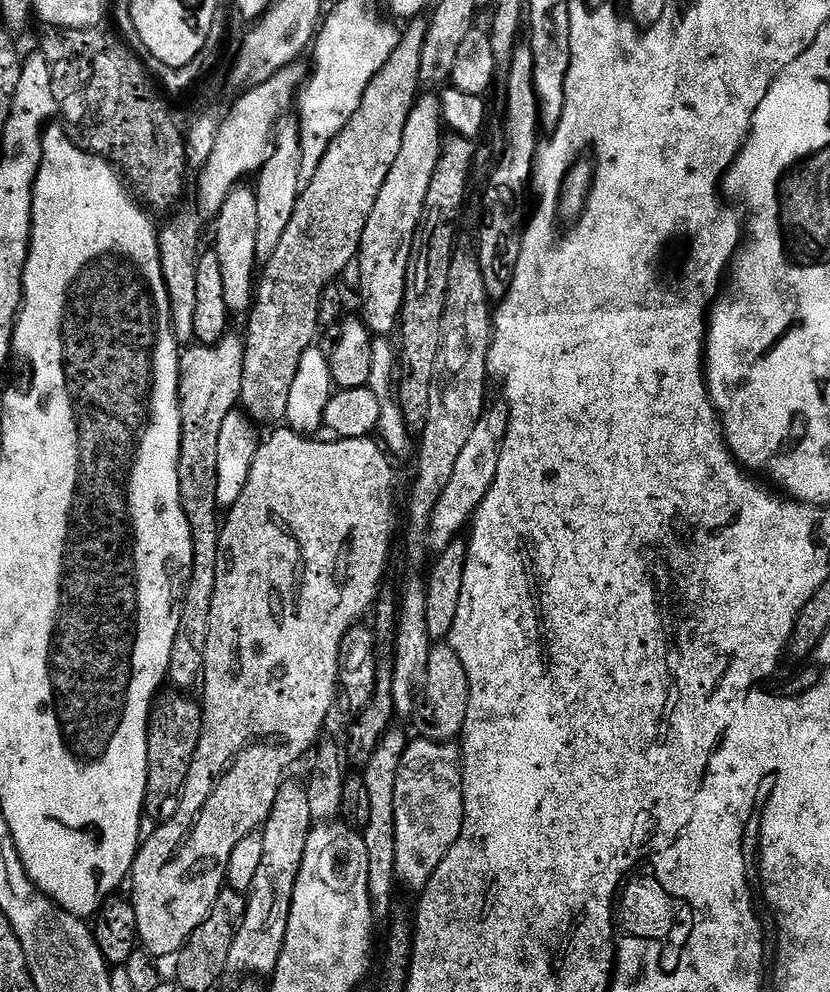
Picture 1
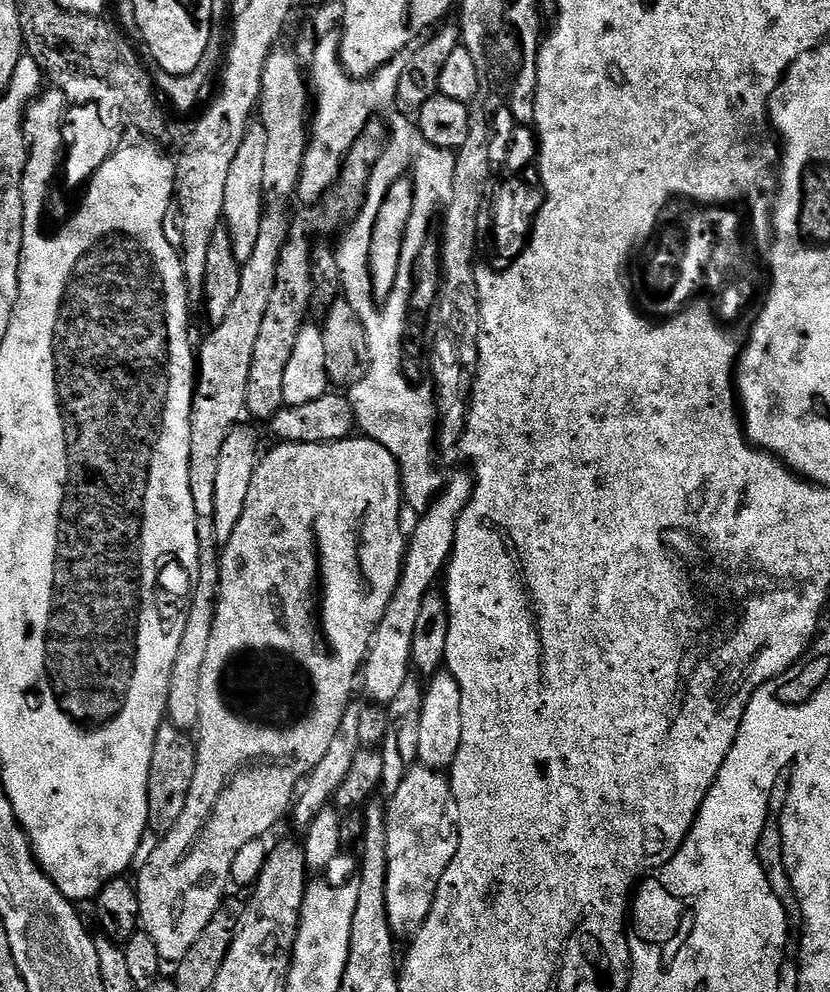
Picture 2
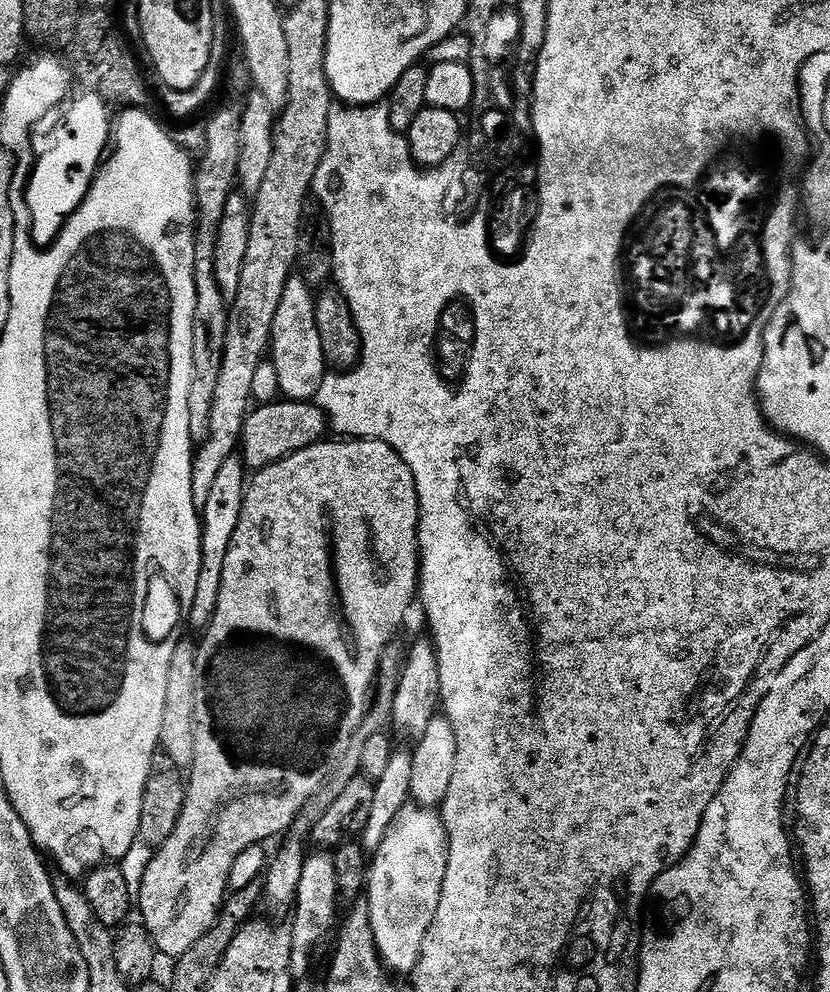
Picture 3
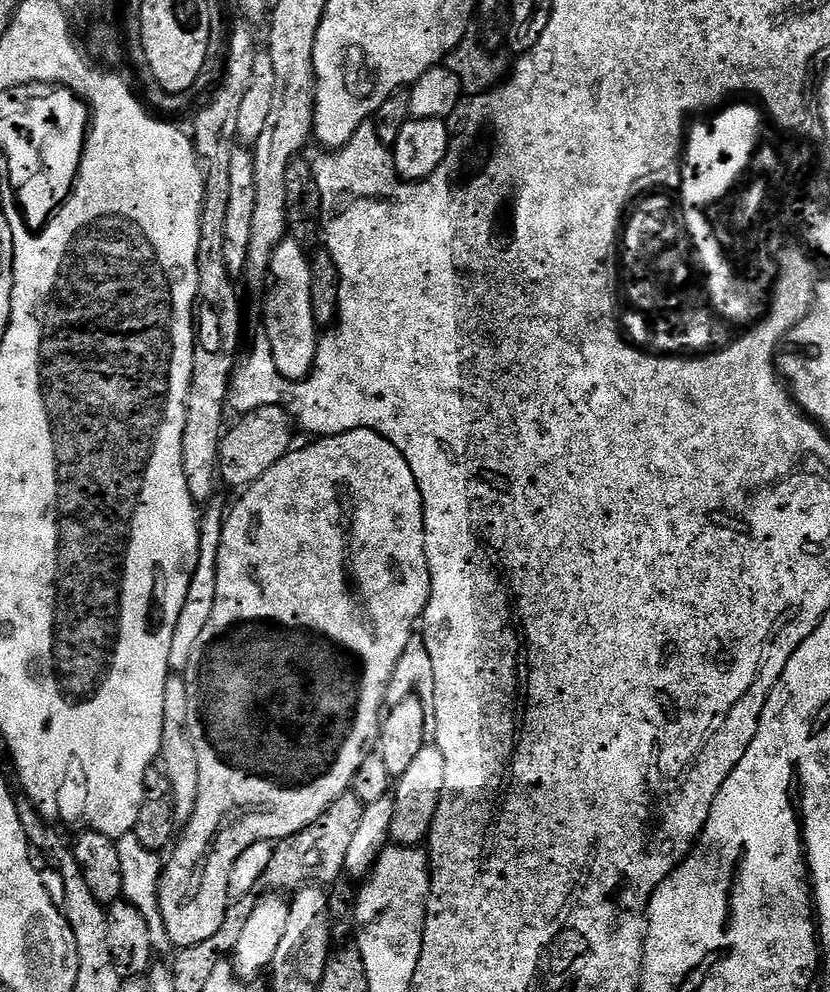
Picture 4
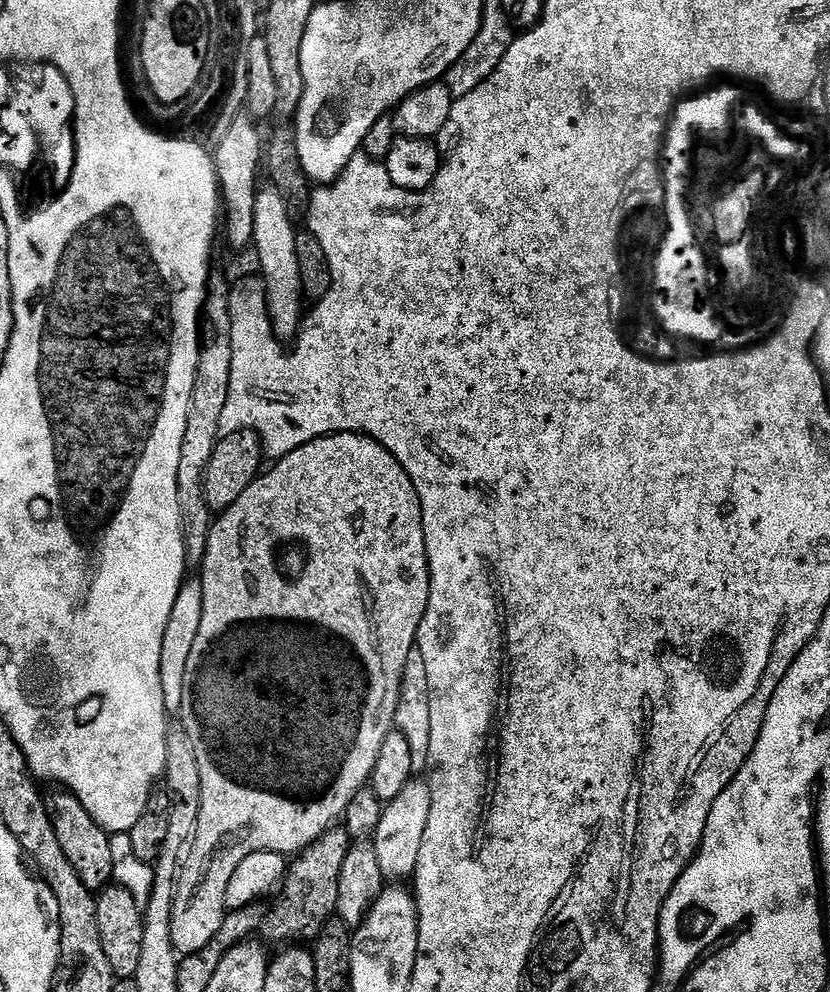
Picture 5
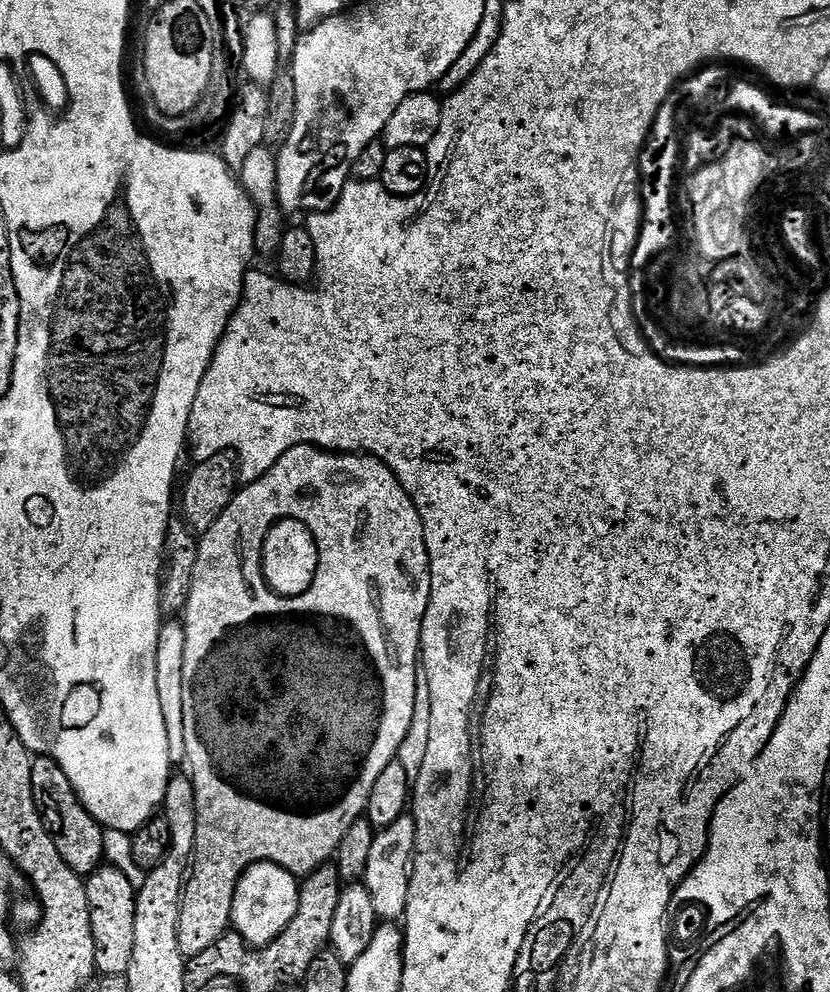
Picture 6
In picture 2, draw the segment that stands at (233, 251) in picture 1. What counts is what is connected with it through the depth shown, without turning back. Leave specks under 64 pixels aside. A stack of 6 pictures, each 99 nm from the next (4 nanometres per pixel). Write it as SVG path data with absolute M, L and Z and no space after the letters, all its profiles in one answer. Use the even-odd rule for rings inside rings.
M256 122L249 127L238 154L230 165L226 179L225 208L222 219L223 227L230 234L237 260L243 262L250 258L254 245L258 242L258 230L262 228L262 218L266 211L266 193L264 191L264 167L266 166L266 130L264 125Z

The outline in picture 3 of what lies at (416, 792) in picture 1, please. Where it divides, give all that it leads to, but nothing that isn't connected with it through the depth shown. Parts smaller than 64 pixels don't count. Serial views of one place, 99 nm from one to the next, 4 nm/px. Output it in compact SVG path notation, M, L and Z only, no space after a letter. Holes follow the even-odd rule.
M409 802L398 810L382 846L373 853L366 885L366 903L375 946L386 968L409 975L421 956L422 942L429 932L441 898L448 861L448 838L439 811Z

